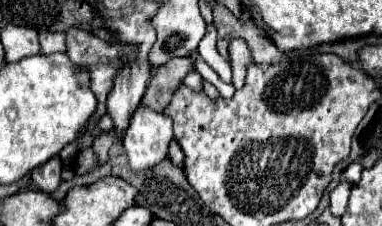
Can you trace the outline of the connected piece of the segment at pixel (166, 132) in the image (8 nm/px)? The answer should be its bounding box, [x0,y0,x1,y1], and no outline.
[124,107,172,171]

